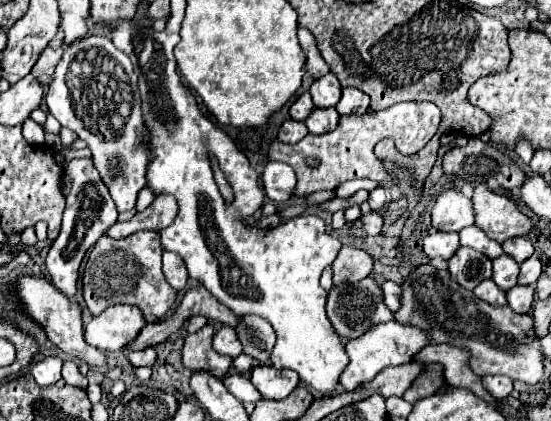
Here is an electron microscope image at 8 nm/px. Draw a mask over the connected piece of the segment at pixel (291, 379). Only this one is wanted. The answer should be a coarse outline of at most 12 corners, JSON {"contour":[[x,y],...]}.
{"contour":[[251,368],[263,398],[281,400],[299,384],[293,370]]}

